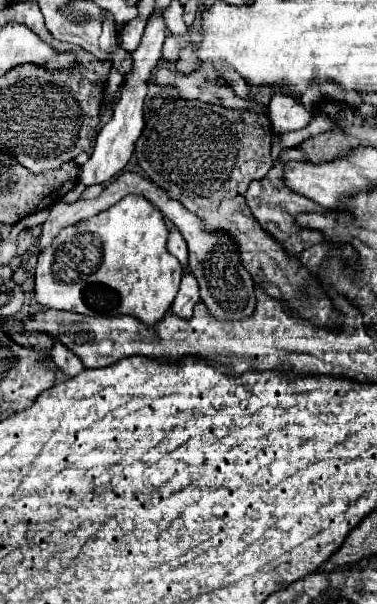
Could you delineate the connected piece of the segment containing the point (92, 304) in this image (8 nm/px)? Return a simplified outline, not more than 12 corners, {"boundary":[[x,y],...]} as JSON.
{"boundary":[[137,194],[41,250],[35,300],[153,326],[183,276]]}

